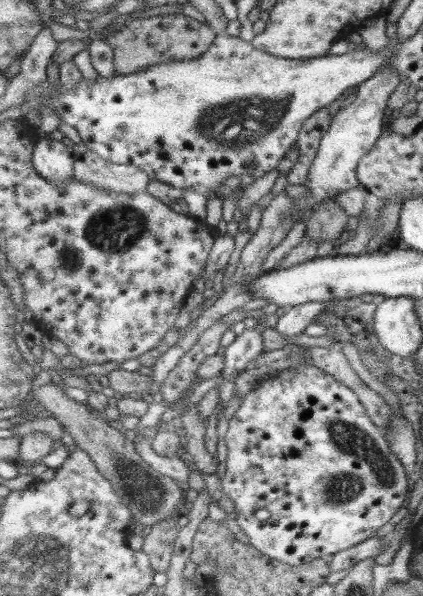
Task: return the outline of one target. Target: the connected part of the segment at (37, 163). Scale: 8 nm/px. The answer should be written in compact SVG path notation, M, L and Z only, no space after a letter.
M40 139L33 147L34 171L56 186L65 186L73 178L76 156L69 142Z

